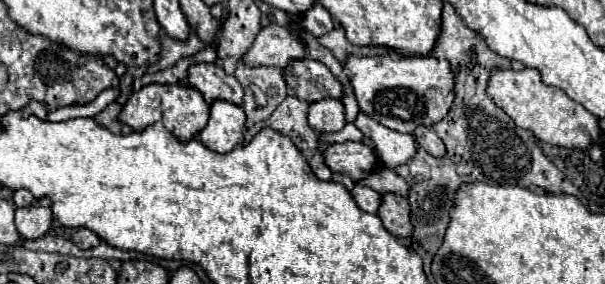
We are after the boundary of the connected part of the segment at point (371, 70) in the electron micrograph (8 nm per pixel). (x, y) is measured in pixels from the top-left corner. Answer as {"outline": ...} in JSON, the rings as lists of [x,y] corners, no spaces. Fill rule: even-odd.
{"outline":[[[348,54],[344,66],[350,72],[350,84],[358,100],[360,112],[374,118],[386,128],[412,134],[416,126],[432,126],[448,114],[452,90],[452,66],[434,56],[354,56]]]}

